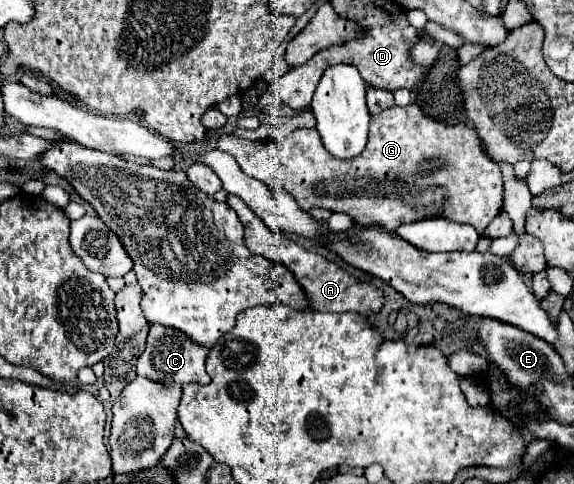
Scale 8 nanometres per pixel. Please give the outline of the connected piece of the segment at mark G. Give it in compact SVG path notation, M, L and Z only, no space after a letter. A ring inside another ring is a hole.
M393 105L385 111L381 111L379 115L371 115L371 123L369 123L369 141L367 141L367 147L365 151L359 155L359 157L351 157L351 159L337 159L337 157L331 157L329 151L325 151L323 143L321 143L321 137L317 133L317 129L295 129L291 135L287 135L285 139L281 141L247 141L247 139L239 139L235 135L221 135L217 139L217 147L225 153L231 153L237 161L237 165L241 167L241 171L265 185L269 185L273 191L287 191L295 197L295 201L299 203L299 207L303 211L311 209L311 207L323 207L323 209L329 209L329 211L341 211L341 213L347 213L355 219L355 223L359 225L379 225L383 229L389 229L389 231L395 231L399 225L403 223L413 223L413 221L421 221L421 219L427 219L427 217L443 217L443 219L449 219L449 221L457 221L457 223L469 223L477 229L477 233L483 237L487 225L501 213L501 207L503 207L503 175L499 171L499 167L489 161L485 157L485 153L481 151L479 147L479 137L475 133L473 127L469 127L467 123L455 123L455 125L449 125L445 121L435 121L431 117L425 117L423 111L419 107L399 107L399 105Z

